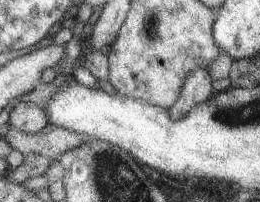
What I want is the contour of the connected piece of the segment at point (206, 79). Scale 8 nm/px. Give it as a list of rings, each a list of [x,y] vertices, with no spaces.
[[[195,67],[184,80],[183,90],[179,98],[168,108],[173,120],[185,116],[195,105],[205,102],[213,95],[211,88],[212,79],[205,69]]]

